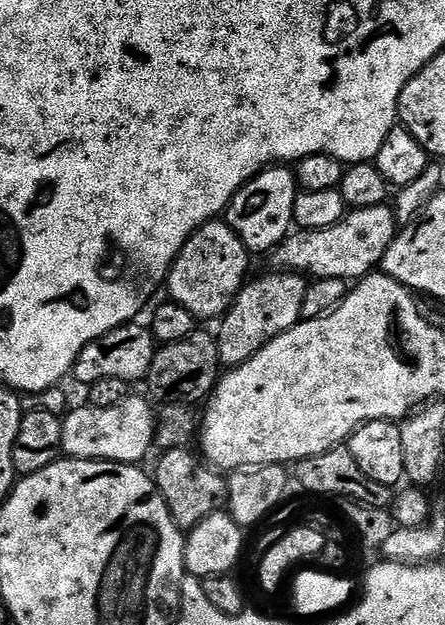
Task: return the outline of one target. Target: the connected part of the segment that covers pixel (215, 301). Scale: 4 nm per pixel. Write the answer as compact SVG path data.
M225 221L204 223L183 245L167 280L168 298L192 313L194 320L224 316L247 282L251 252Z

